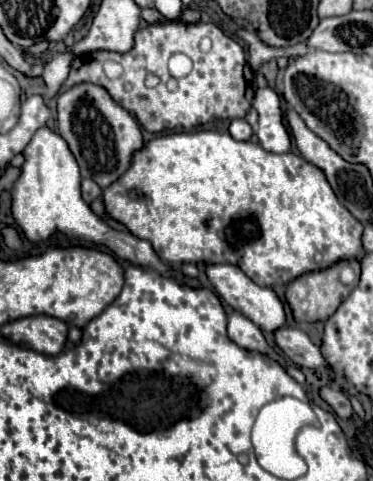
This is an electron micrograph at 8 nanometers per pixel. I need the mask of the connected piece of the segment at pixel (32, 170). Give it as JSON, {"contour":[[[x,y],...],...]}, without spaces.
{"contour":[[[49,127],[37,129],[31,143],[23,151],[25,163],[21,165],[21,173],[11,189],[11,215],[19,225],[23,237],[31,243],[49,241],[53,235],[65,235],[65,239],[81,239],[95,245],[105,245],[117,257],[131,261],[143,267],[155,267],[163,275],[171,275],[169,265],[165,265],[153,251],[147,241],[141,241],[125,231],[117,231],[109,227],[81,197],[81,173],[79,165],[69,151],[69,145],[61,135]]]}

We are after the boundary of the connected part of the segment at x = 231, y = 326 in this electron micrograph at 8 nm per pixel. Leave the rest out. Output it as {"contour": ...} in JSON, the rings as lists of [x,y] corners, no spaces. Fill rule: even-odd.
{"contour":[[[233,311],[229,315],[229,323],[227,323],[227,333],[231,337],[233,343],[237,343],[243,349],[251,349],[251,351],[267,351],[267,341],[261,333],[261,329],[247,319],[245,315],[241,315],[241,311]]]}

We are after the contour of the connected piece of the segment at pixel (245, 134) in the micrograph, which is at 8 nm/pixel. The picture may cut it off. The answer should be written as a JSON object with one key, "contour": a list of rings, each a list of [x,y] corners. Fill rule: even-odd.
{"contour":[[[233,119],[231,125],[229,125],[229,133],[231,133],[235,139],[239,139],[239,141],[247,141],[253,131],[251,131],[249,123],[245,123],[245,119]]]}

